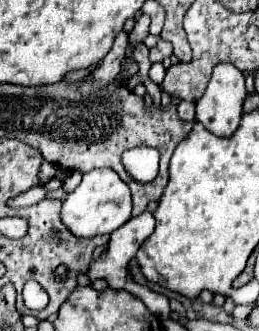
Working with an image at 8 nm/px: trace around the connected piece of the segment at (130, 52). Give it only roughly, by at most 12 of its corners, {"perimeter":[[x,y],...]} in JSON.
{"perimeter":[[129,41],[125,55],[137,62],[138,73],[125,85],[133,90],[148,77],[149,49]]}

